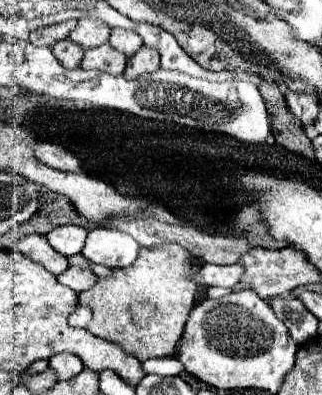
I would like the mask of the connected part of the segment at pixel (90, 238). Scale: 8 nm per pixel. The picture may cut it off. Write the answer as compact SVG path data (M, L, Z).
M93 227L87 235L87 241L81 253L89 261L105 265L109 269L129 267L137 259L139 243L131 235L119 229Z

